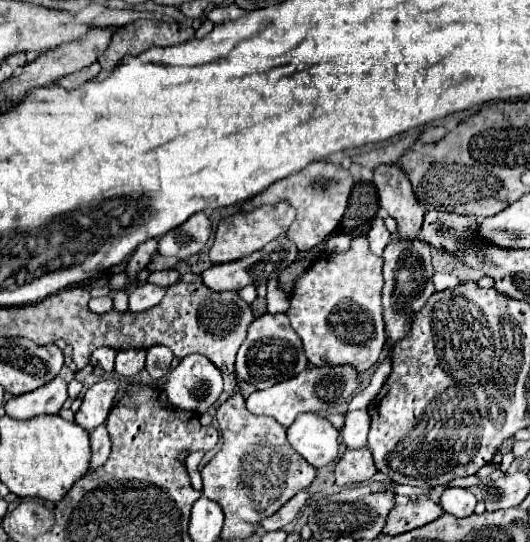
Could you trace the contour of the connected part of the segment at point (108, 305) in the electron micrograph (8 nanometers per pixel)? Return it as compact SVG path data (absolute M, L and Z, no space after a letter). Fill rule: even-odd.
M98 297L98 299L90 299L90 311L98 313L98 315L104 315L104 313L110 313L114 309L114 301L112 297Z

